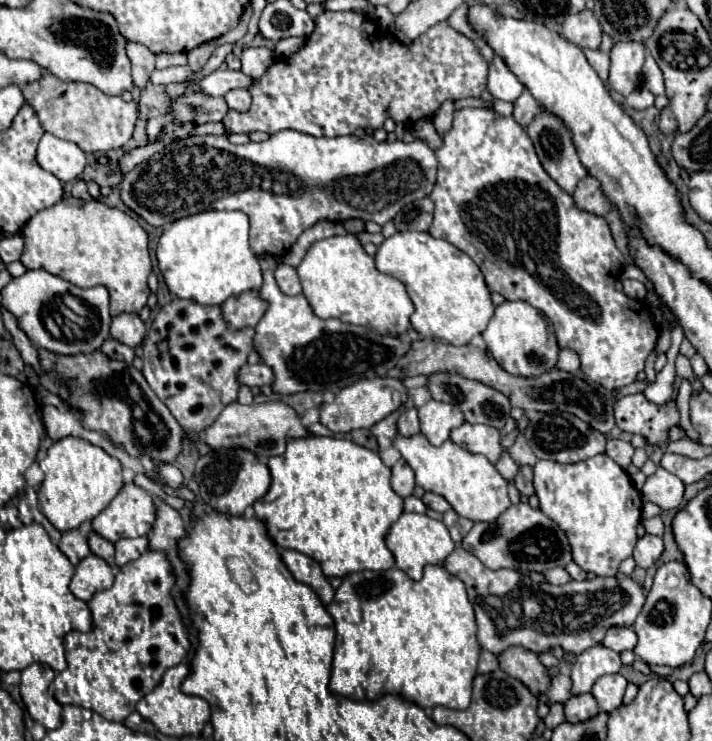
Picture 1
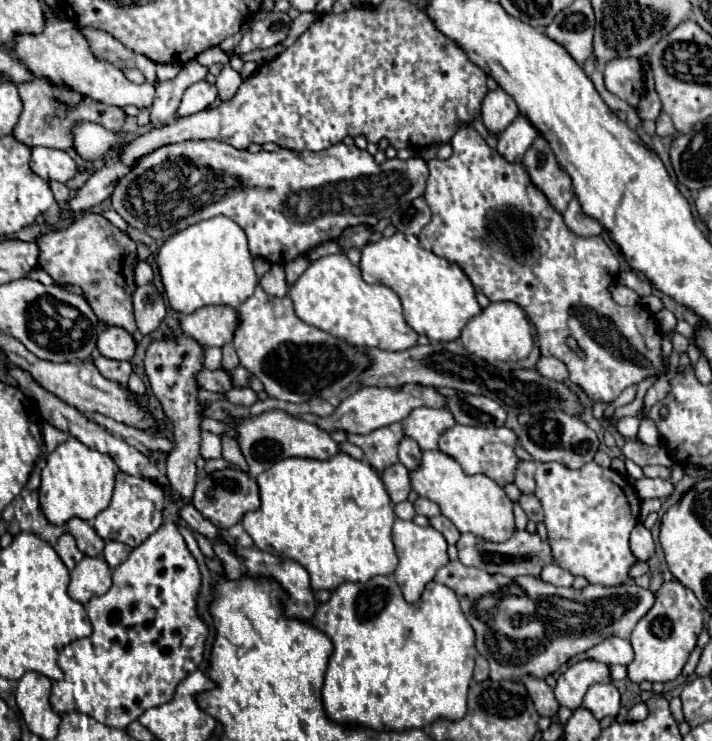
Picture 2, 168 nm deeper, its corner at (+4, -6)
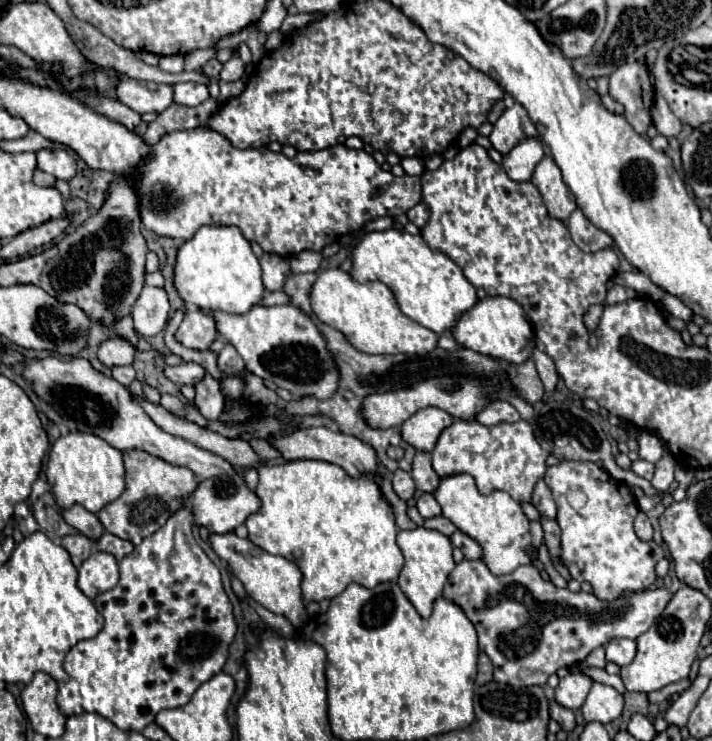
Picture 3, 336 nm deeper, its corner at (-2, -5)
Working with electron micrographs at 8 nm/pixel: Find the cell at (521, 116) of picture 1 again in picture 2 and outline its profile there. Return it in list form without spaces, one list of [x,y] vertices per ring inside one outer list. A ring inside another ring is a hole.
[[[518,116],[500,136],[498,136],[498,152],[500,156],[504,156],[508,162],[518,164],[524,158],[524,152],[532,146],[532,142],[536,140],[538,132],[536,128],[524,118]]]

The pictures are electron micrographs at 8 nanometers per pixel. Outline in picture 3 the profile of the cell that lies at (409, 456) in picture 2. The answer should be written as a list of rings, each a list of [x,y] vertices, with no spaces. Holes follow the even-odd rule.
[[[416,451],[414,463],[412,463],[412,479],[414,479],[416,487],[418,487],[420,491],[426,491],[426,493],[432,493],[434,487],[438,487],[438,479],[440,479],[440,477],[436,475],[428,453]]]

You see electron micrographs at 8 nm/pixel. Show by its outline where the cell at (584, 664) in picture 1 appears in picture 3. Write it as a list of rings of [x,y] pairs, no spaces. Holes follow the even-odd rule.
[[[570,673],[566,677],[560,679],[558,687],[556,687],[556,703],[560,703],[562,707],[568,709],[580,709],[586,695],[590,693],[592,687],[592,679],[586,673]]]

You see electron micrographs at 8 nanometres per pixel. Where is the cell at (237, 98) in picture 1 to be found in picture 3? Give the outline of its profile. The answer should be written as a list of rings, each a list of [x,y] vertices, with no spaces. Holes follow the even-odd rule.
[[[232,57],[230,61],[224,63],[224,69],[220,71],[220,81],[232,83],[238,81],[244,75],[244,63],[240,61],[240,57]]]

